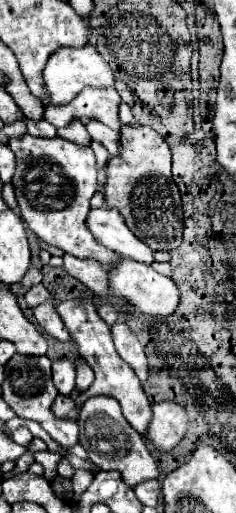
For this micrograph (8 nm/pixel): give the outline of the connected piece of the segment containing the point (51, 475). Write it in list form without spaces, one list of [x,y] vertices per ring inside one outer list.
[[[49,450],[36,452],[34,454],[35,461],[42,465],[45,473],[44,477],[48,481],[52,481],[57,476],[57,464],[60,460],[60,455],[52,453]]]

